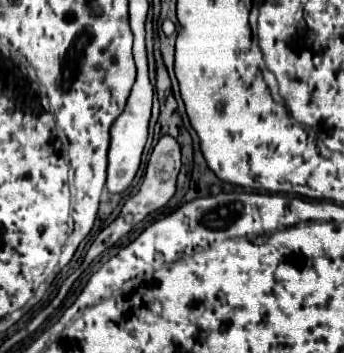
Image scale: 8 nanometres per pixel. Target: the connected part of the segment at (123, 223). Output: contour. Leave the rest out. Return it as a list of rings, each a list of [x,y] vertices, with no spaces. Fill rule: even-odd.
[[[163,137],[163,139],[159,139],[159,143],[155,145],[155,149],[153,149],[153,153],[151,153],[151,157],[149,157],[149,165],[147,165],[147,169],[145,169],[145,177],[143,177],[143,183],[141,183],[139,193],[133,195],[133,197],[129,197],[129,199],[125,201],[125,205],[123,205],[119,217],[117,217],[109,227],[105,227],[105,229],[99,233],[99,237],[95,239],[95,243],[93,243],[91,249],[87,251],[79,268],[64,280],[56,297],[48,306],[33,315],[32,319],[28,322],[28,332],[35,332],[44,324],[43,322],[50,317],[49,315],[53,314],[55,310],[59,308],[58,306],[62,304],[74,282],[85,272],[95,258],[101,255],[103,251],[107,251],[109,247],[113,247],[123,235],[127,235],[127,233],[129,233],[137,223],[141,223],[149,213],[153,213],[153,211],[165,207],[165,205],[171,201],[171,197],[173,197],[175,191],[177,191],[177,173],[179,173],[179,169],[181,169],[181,151],[179,151],[179,143],[177,143],[173,137]]]

